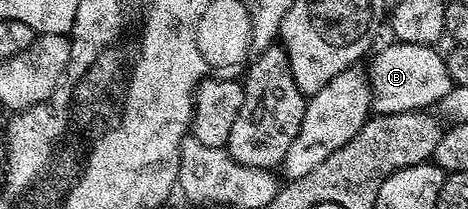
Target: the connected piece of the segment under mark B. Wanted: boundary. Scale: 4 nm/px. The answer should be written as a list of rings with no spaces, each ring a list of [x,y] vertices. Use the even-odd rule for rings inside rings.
[[[390,41],[371,61],[370,67],[368,66],[368,80],[375,116],[430,109],[450,92],[452,84],[443,52],[434,50],[438,49],[433,46]]]

